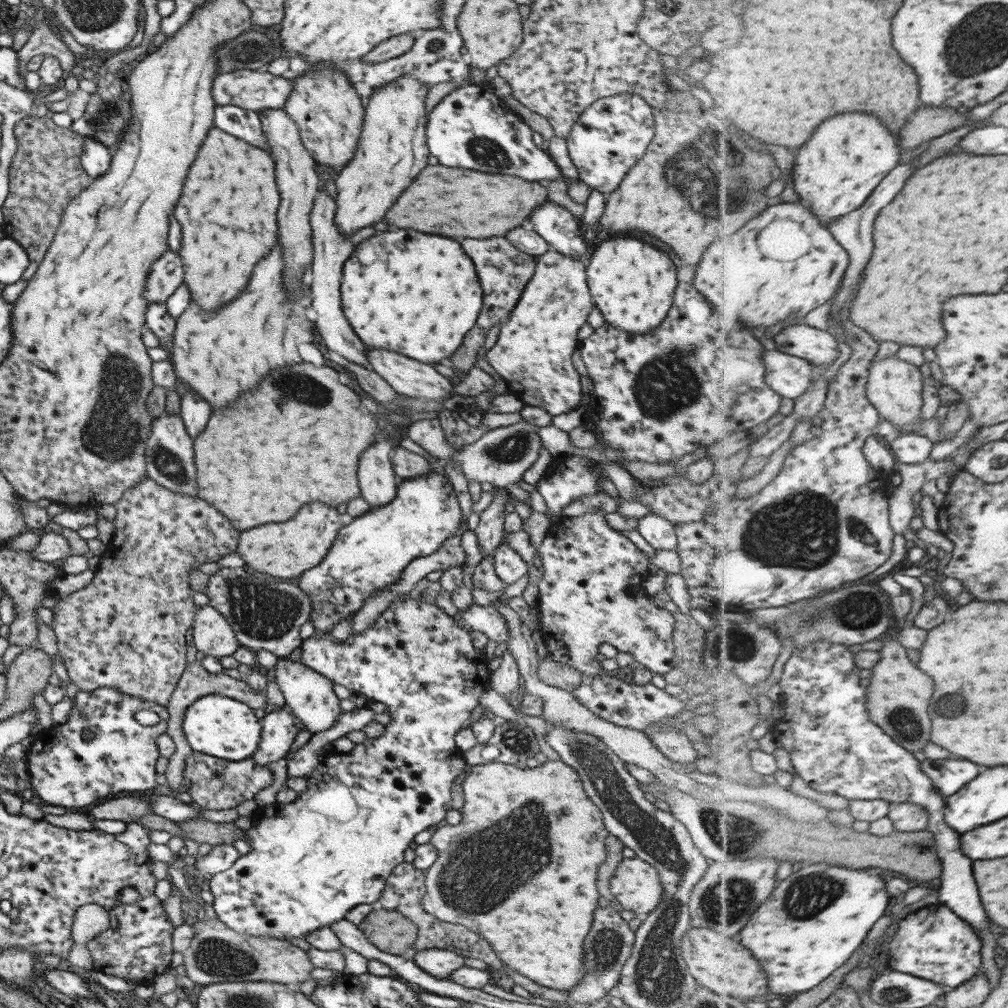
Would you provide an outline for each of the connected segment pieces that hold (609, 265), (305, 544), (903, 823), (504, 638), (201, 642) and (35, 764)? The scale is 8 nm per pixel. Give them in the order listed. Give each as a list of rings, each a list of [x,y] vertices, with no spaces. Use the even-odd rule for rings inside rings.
[[[616,236],[600,244],[586,266],[587,285],[592,295],[593,304],[600,309],[606,322],[613,324],[617,329],[629,333],[649,333],[653,328],[660,326],[666,318],[673,303],[674,291],[679,283],[676,279],[676,266],[668,258],[666,252],[658,250],[652,244],[636,237]]]
[[[310,502],[302,506],[300,512],[290,522],[264,524],[242,532],[239,536],[237,552],[241,554],[248,568],[283,580],[298,578],[304,571],[323,561],[342,526],[340,512],[336,508],[328,508],[322,502]]]
[[[913,802],[893,803],[889,817],[894,821],[898,831],[926,830],[931,824],[931,812],[927,806]]]
[[[472,604],[462,613],[464,624],[470,626],[474,631],[486,634],[489,639],[496,640],[498,644],[506,644],[509,639],[509,630],[504,617],[495,606],[478,606]]]
[[[199,606],[196,609],[191,629],[197,650],[205,656],[218,659],[233,656],[236,649],[242,646],[227,618],[212,606]]]
[[[104,687],[91,691],[78,690],[68,720],[40,732],[35,742],[28,747],[24,758],[28,774],[26,784],[33,790],[38,802],[65,808],[90,806],[102,798],[108,798],[110,794],[121,796],[135,792],[137,795],[142,795],[156,791],[158,784],[155,766],[160,756],[157,739],[166,733],[168,719],[169,712],[165,706],[121,693],[118,689]],[[138,710],[152,710],[158,714],[160,721],[156,725],[143,726],[134,718]],[[84,730],[92,733],[92,740],[83,740]]]

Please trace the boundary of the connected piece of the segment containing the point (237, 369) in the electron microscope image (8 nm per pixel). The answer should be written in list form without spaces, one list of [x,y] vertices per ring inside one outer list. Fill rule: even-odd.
[[[276,244],[268,252],[268,256],[264,256],[254,266],[248,286],[238,298],[218,308],[216,312],[204,312],[200,310],[200,306],[196,306],[196,302],[190,302],[186,310],[175,320],[177,327],[173,338],[172,358],[177,377],[176,386],[182,382],[188,382],[188,386],[194,392],[198,392],[202,398],[208,398],[212,408],[222,408],[222,406],[234,404],[236,402],[234,398],[238,398],[242,392],[256,388],[256,384],[262,380],[264,374],[268,374],[268,370],[302,362],[298,346],[312,342],[314,338],[312,329],[302,327],[308,322],[308,318],[312,317],[310,283],[307,283],[308,276],[304,276],[301,289],[290,296],[284,288],[282,270],[284,270],[282,246]]]

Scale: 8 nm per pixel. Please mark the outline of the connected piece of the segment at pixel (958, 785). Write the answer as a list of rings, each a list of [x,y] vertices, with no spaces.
[[[925,759],[922,761],[923,769],[932,778],[936,788],[941,790],[944,796],[954,796],[960,792],[966,784],[970,784],[974,778],[982,774],[980,766],[970,760],[935,760]]]

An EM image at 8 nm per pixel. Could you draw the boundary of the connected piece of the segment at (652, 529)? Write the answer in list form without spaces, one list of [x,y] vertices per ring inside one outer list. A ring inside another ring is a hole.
[[[650,513],[638,519],[637,531],[656,551],[672,550],[677,545],[675,526],[657,514]]]

